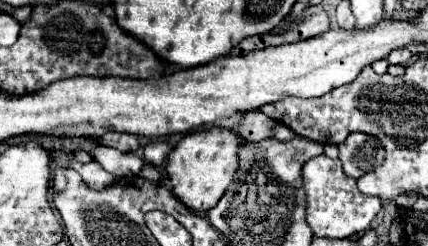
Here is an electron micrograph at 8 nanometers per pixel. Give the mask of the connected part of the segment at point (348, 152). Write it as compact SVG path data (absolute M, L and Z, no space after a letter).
M350 133L350 137L338 145L338 149L344 173L354 179L380 167L386 155L382 143L366 133Z

